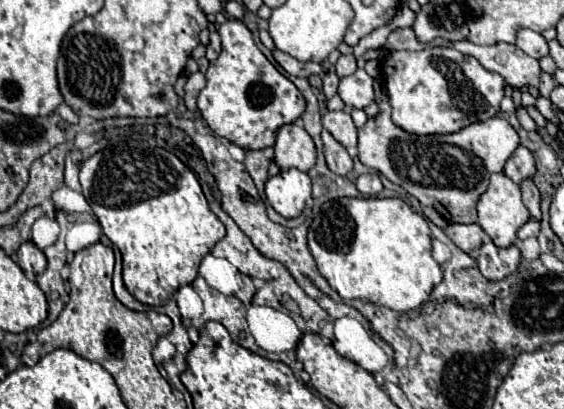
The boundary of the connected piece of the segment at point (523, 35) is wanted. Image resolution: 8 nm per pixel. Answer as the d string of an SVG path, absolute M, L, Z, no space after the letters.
M522 28L522 32L518 32L516 46L536 60L540 60L548 54L546 38L540 32L534 32L534 30L528 30L528 28Z

